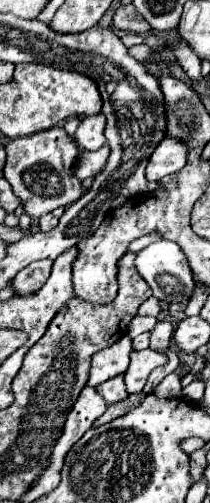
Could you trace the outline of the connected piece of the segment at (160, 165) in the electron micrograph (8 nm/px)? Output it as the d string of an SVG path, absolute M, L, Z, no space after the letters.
M163 138L147 162L147 180L159 182L163 176L179 172L185 164L185 158L187 152L183 144L175 142L173 138Z

